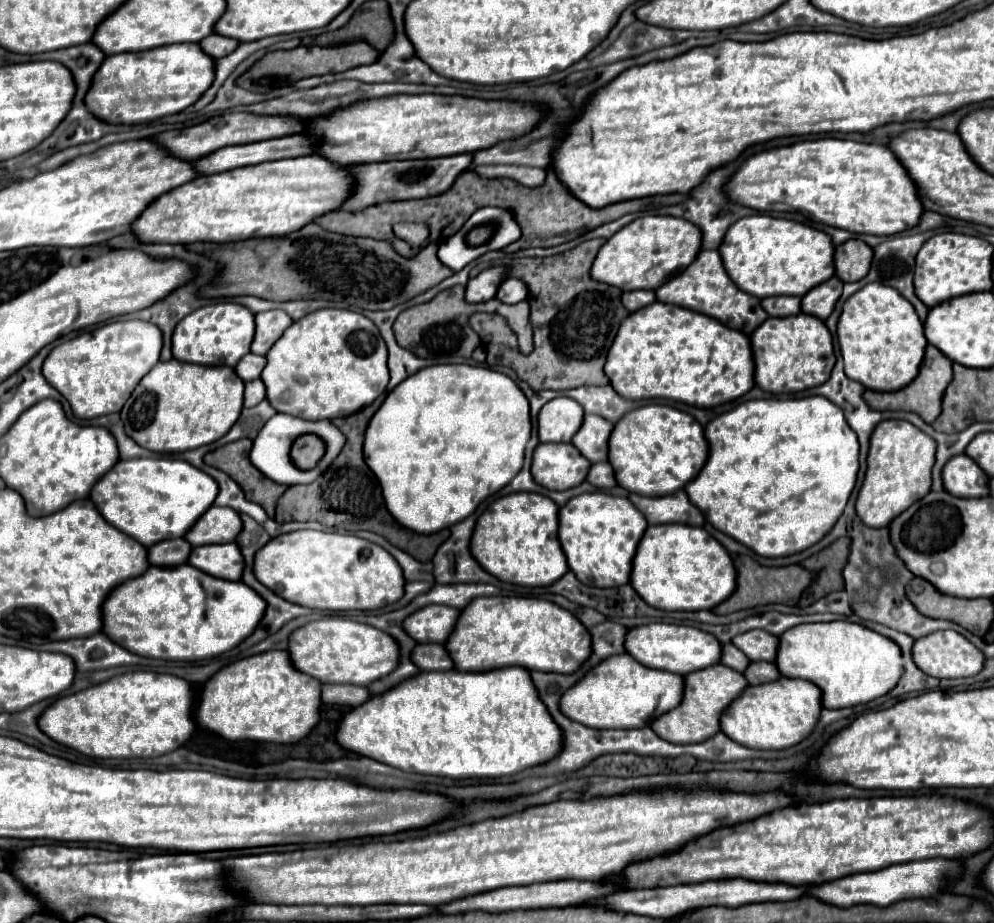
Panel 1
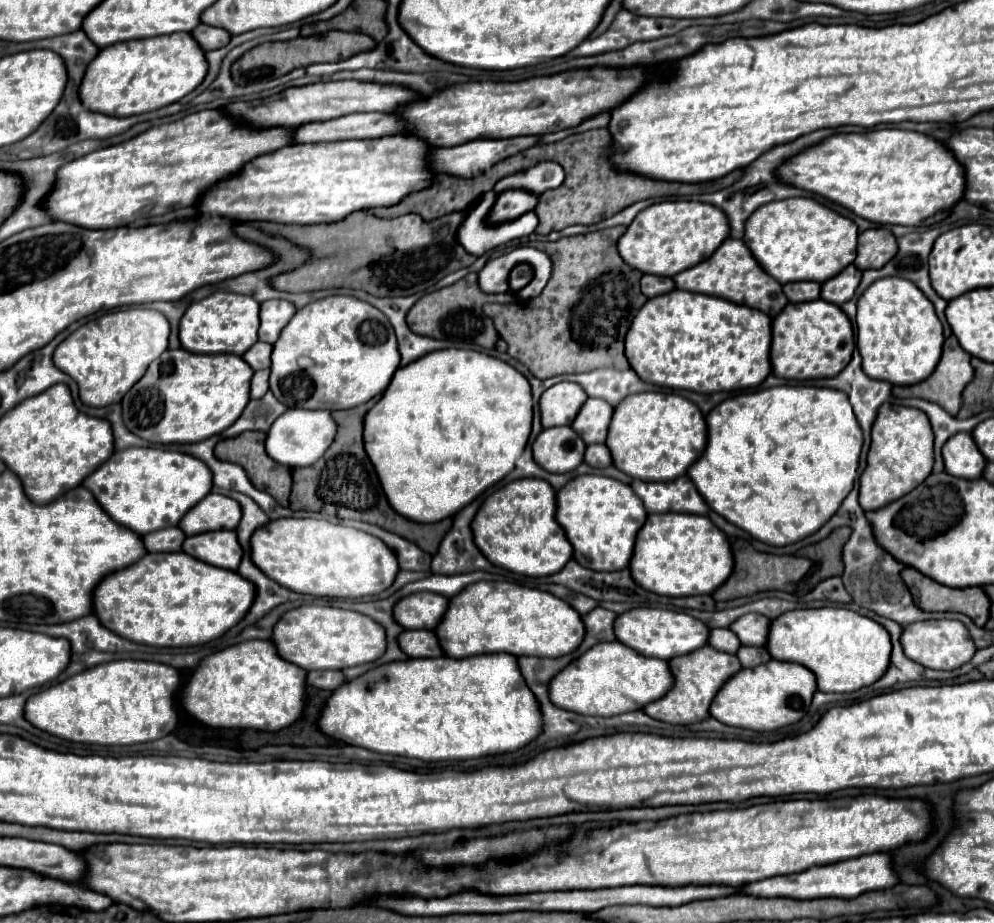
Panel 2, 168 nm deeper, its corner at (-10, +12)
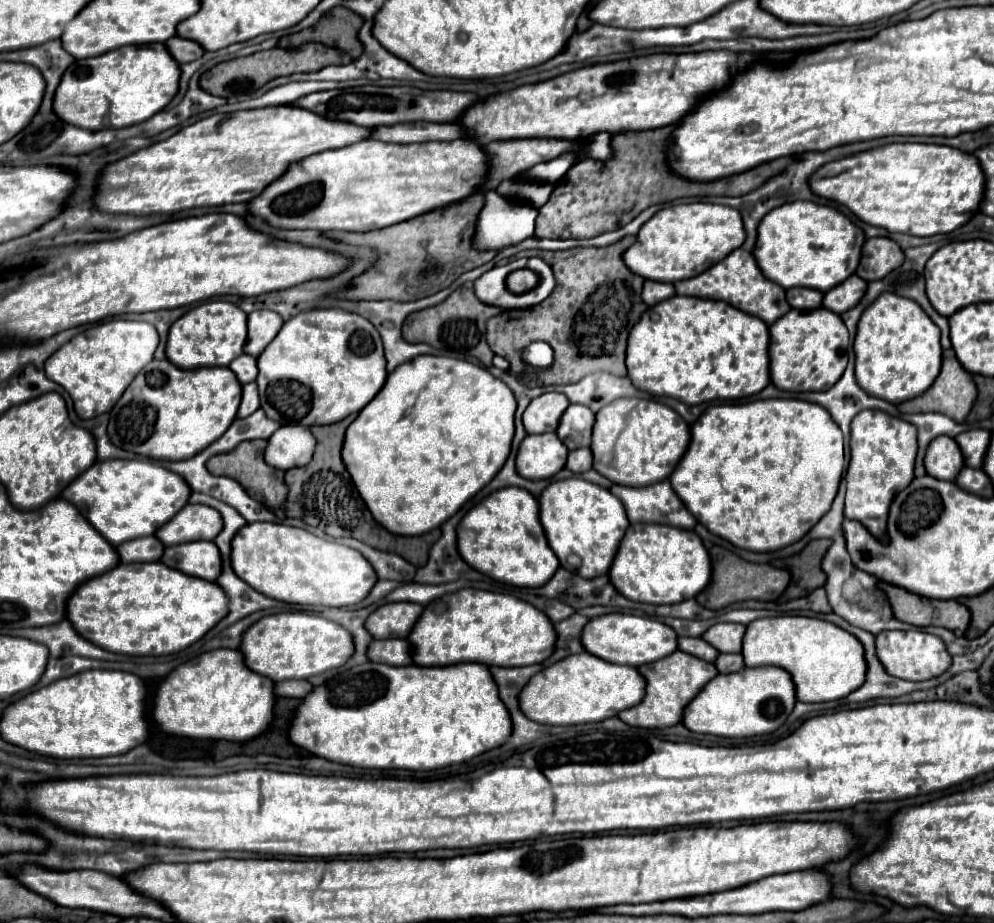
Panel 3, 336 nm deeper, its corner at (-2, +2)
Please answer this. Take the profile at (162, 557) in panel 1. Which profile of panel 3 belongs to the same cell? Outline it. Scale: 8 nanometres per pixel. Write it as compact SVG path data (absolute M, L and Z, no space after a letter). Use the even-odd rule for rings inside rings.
M145 536L145 538L129 540L129 542L117 546L117 554L119 554L119 560L123 564L131 564L131 562L157 562L161 558L163 550L165 550L165 546L155 536Z

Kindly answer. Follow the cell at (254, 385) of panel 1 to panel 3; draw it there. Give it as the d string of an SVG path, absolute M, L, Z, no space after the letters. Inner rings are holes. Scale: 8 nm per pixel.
M249 382L243 386L243 400L237 412L237 418L247 418L249 414L253 414L259 408L259 394L257 394L257 384Z

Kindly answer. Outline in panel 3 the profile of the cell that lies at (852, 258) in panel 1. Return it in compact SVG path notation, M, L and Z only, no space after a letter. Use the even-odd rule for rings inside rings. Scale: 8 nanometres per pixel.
M869 238L863 246L863 258L857 268L857 276L867 282L881 280L905 260L901 246L891 238Z

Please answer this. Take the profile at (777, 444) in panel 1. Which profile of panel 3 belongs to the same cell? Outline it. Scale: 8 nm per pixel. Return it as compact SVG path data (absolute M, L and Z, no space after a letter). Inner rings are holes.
M769 398L769 400L755 400L749 404L719 404L719 406L709 406L697 422L691 426L691 440L687 446L687 452L679 460L677 468L669 476L673 490L681 500L685 500L685 506L693 516L715 536L721 536L723 540L731 542L737 548L751 550L751 552L773 552L779 548L785 548L797 540L801 540L819 520L825 516L825 512L831 508L831 502L837 494L837 486L841 482L843 474L843 460L845 460L845 450L843 450L843 434L833 420L829 420L829 412L825 408L805 402L805 400L787 400L787 398Z

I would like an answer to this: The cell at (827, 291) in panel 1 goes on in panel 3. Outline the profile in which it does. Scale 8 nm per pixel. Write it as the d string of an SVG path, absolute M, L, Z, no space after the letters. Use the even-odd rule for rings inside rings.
M849 276L845 282L831 288L829 292L825 292L823 306L827 310L833 310L835 314L843 314L843 312L851 310L863 298L865 290L867 290L865 280L861 280L859 276Z

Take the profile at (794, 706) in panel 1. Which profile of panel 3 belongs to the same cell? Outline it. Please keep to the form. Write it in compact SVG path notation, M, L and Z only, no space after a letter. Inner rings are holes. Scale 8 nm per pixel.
M777 666L745 668L733 674L717 674L691 700L683 712L683 726L691 732L725 738L747 738L777 730L795 706L795 686L789 672Z

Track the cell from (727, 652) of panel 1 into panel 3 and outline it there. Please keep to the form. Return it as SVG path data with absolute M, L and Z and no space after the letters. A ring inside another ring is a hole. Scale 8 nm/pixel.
M679 638L677 640L677 648L681 652L687 652L687 654L693 654L701 660L707 660L707 662L713 662L717 658L717 650L713 646L709 646L705 640L701 638Z

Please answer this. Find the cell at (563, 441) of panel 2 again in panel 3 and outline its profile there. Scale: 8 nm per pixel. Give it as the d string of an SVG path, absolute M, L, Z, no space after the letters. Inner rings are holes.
M557 434L525 436L517 452L517 472L529 480L543 480L557 474L567 460L569 450Z

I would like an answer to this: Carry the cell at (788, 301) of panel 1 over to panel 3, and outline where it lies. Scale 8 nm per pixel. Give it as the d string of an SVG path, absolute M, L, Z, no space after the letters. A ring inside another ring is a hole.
M791 288L791 290L787 290L787 300L793 308L811 310L811 308L821 306L823 292L817 292L817 290L811 290L811 288Z

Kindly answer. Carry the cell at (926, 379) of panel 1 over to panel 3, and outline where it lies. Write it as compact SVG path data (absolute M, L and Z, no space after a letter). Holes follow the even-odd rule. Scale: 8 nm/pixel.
M945 350L943 352L943 368L941 368L941 374L937 376L935 384L925 394L899 404L897 408L899 408L901 414L909 414L909 412L941 412L941 414L945 414L945 416L949 416L949 418L953 418L957 422L965 422L975 398L977 398L977 388L973 384L971 374L959 364L953 350Z

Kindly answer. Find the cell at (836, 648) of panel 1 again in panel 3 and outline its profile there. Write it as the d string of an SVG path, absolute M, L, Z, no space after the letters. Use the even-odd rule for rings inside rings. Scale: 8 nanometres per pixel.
M775 616L753 620L743 638L741 656L747 666L779 666L791 674L799 702L841 700L865 680L865 658L855 636L819 618Z

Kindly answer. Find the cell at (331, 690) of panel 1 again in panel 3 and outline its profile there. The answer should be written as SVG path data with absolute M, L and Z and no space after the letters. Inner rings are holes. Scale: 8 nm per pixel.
M285 680L275 682L275 696L289 696L289 698L303 698L313 686L307 680Z

